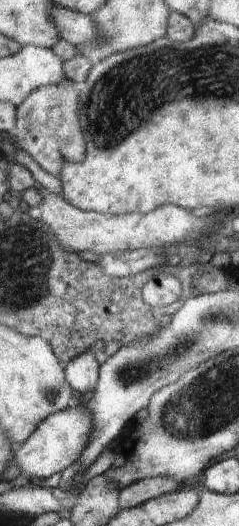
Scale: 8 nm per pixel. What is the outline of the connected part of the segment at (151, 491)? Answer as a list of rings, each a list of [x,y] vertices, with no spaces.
[[[161,476],[140,479],[123,487],[120,491],[121,509],[144,504],[150,499],[177,491],[175,478]]]

